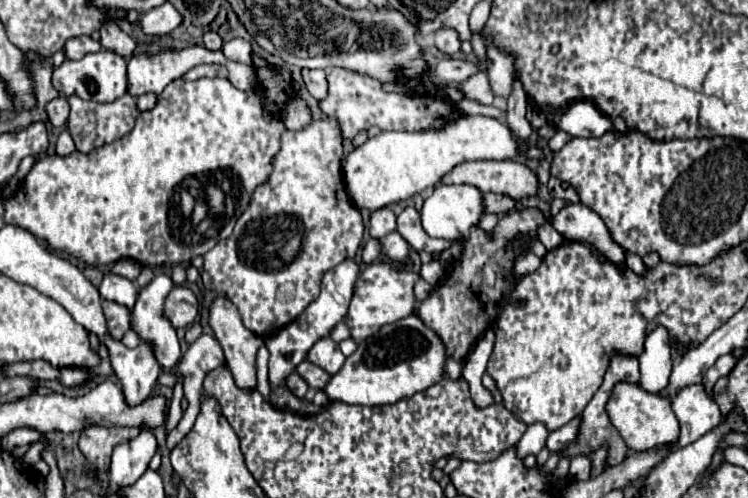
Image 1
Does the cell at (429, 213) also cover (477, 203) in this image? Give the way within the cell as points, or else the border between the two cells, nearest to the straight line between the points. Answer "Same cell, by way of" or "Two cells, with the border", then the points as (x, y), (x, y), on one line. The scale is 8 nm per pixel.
Same cell, by way of (453, 208)

